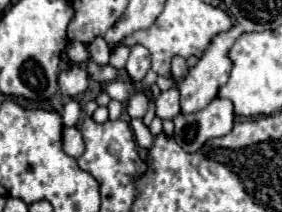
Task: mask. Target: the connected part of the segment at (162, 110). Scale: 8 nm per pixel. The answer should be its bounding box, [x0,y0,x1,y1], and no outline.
[154,87,180,119]

